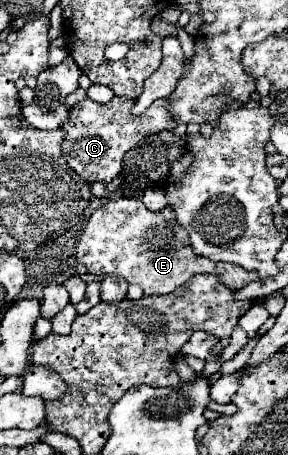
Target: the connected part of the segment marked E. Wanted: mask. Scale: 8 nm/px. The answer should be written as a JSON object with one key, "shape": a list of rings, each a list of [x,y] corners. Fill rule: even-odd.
{"shape":[[[141,197],[111,200],[103,208],[95,210],[81,234],[75,256],[91,274],[121,276],[129,284],[139,284],[143,294],[175,292],[195,274],[215,274],[233,290],[239,290],[259,278],[255,272],[239,268],[237,264],[211,262],[203,256],[195,256],[187,232],[179,228],[177,222],[165,220],[161,212],[147,210]]]}

